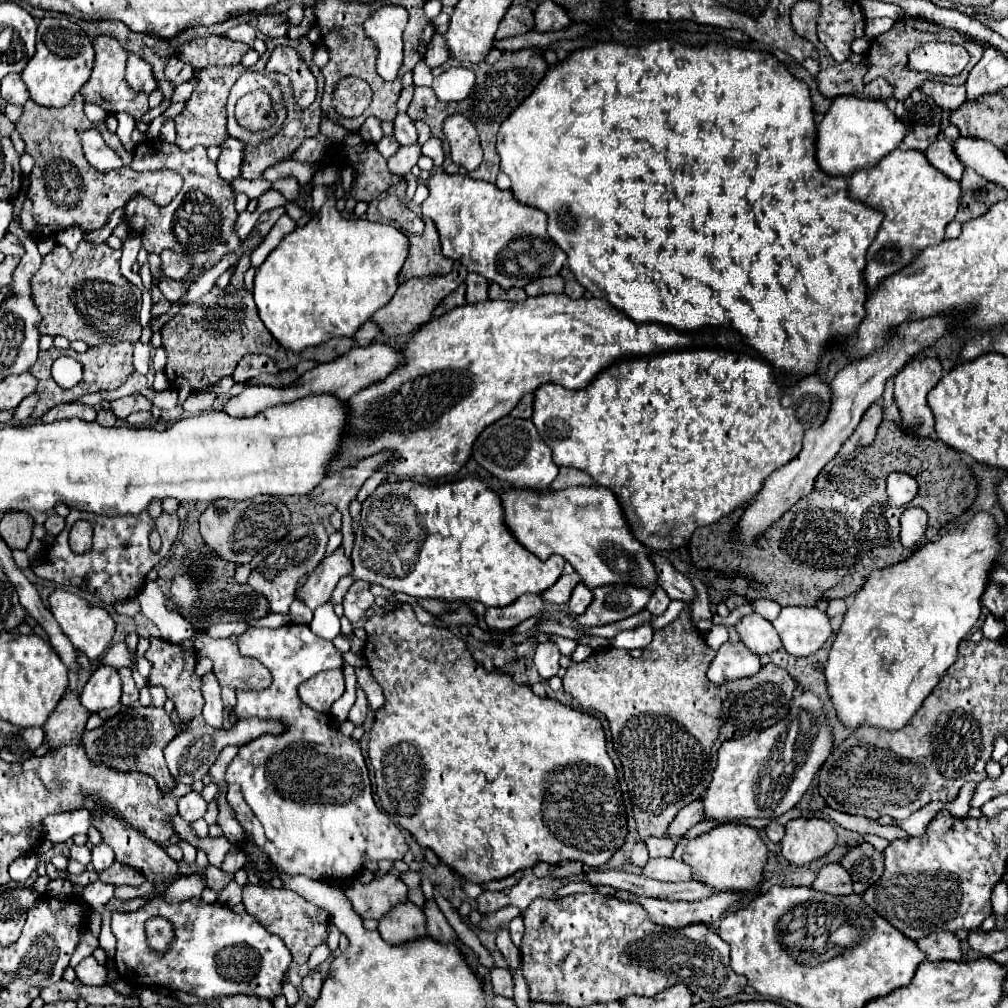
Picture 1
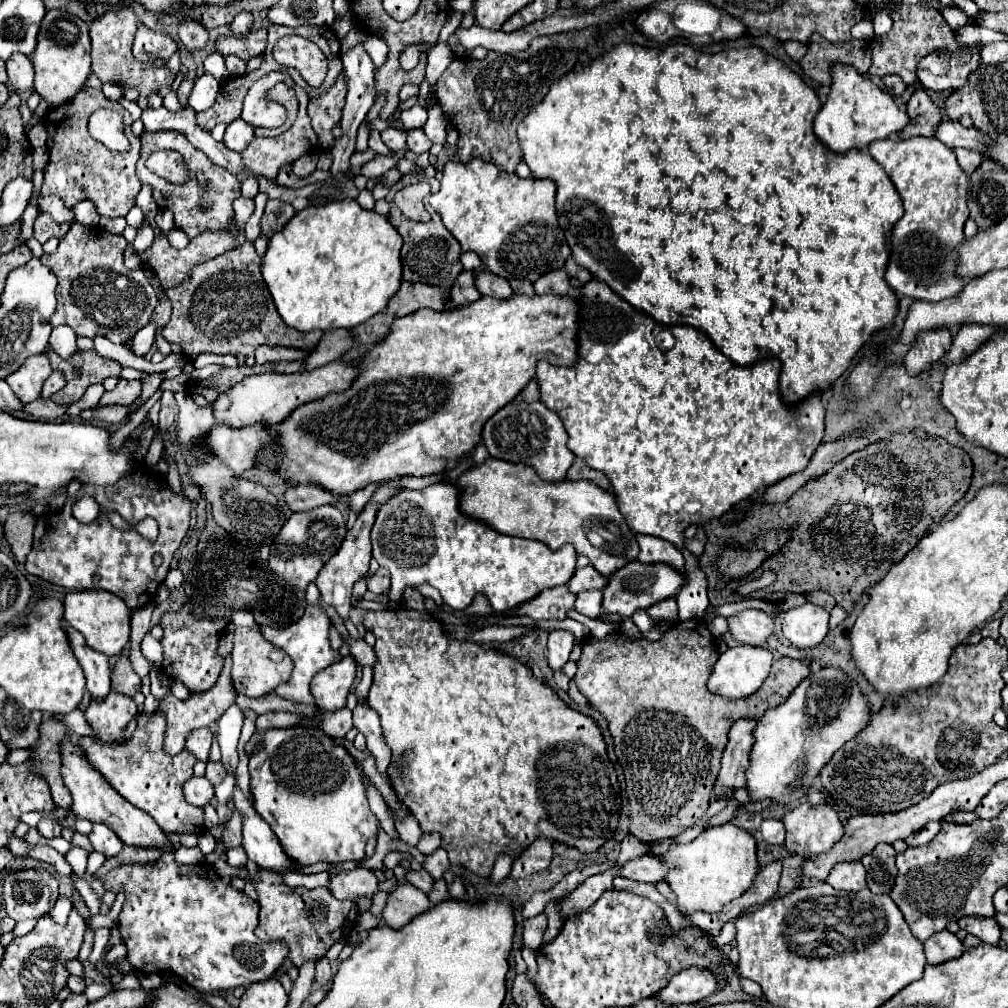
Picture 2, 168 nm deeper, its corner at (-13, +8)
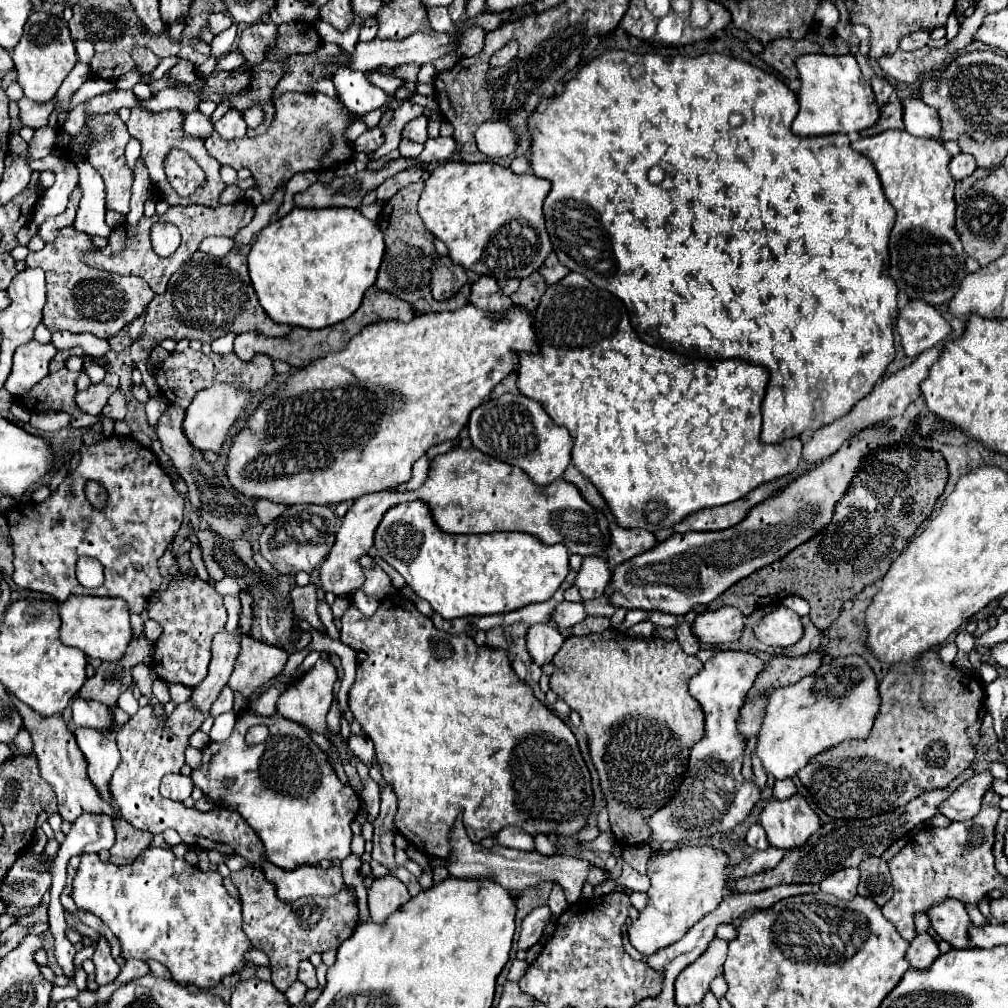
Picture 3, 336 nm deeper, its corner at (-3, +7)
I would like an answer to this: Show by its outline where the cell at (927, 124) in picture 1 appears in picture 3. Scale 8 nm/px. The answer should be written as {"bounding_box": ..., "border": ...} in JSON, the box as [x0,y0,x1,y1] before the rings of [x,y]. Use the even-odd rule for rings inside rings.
{"bounding_box":[871,101,903,133],"border":[[[891,101],[891,103],[883,105],[881,117],[879,117],[879,121],[877,121],[871,129],[877,129],[877,133],[887,131],[887,129],[903,129],[901,103],[899,103],[899,101]]]}

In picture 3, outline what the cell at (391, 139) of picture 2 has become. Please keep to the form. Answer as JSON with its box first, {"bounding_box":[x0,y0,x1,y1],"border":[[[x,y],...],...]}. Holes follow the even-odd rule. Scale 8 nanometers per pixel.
{"bounding_box":[355,127,383,153],"border":[[[379,127],[375,129],[369,129],[365,131],[357,141],[355,141],[355,151],[365,151],[365,153],[371,153],[375,151],[377,147],[383,145],[383,131]]]}

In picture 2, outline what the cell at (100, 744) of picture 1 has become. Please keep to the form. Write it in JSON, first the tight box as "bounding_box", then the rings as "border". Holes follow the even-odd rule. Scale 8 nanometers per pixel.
{"bounding_box":[159,658,237,756],"border":[[[231,658],[225,660],[223,672],[221,672],[217,684],[215,684],[211,690],[201,692],[201,694],[191,694],[187,700],[177,700],[177,698],[169,692],[169,694],[165,694],[165,696],[159,700],[159,708],[163,708],[163,716],[165,716],[165,720],[167,720],[165,742],[163,742],[163,750],[165,750],[167,754],[171,754],[171,756],[179,754],[179,752],[183,750],[185,736],[187,736],[191,730],[211,726],[211,724],[223,714],[223,710],[227,710],[227,708],[235,702],[237,692],[235,692],[233,684],[231,684],[231,674],[229,674],[229,670],[231,670]]]}

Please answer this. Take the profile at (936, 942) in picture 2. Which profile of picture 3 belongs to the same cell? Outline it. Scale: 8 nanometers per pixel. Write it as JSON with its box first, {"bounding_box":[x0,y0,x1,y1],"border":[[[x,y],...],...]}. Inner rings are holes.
{"bounding_box":[905,933,939,969],"border":[[[919,933],[911,941],[911,945],[905,953],[905,959],[915,969],[927,969],[937,957],[939,957],[939,949],[937,949],[935,939],[929,933]]]}

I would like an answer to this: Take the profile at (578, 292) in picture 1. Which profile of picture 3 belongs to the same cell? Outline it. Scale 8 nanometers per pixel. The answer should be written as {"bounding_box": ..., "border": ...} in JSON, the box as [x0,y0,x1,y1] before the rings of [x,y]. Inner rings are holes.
{"bounding_box":[539,253,569,285],"border":[[[549,253],[549,257],[545,259],[545,263],[541,265],[539,273],[541,273],[541,277],[545,277],[545,283],[547,283],[547,285],[553,285],[553,283],[557,283],[559,279],[563,279],[563,277],[569,273],[569,269],[559,263],[559,259],[557,259],[555,253]]]}

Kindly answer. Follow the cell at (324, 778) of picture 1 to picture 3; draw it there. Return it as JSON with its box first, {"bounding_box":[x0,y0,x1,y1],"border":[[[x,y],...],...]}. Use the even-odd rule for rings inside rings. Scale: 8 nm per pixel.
{"bounding_box":[191,709,359,869],"border":[[[245,709],[243,713],[239,713],[231,737],[221,743],[211,741],[201,753],[201,765],[191,771],[195,787],[199,787],[203,795],[209,797],[215,805],[235,809],[263,841],[267,859],[273,865],[281,869],[295,869],[299,865],[317,865],[323,859],[345,859],[349,855],[349,843],[353,837],[349,825],[355,817],[355,811],[349,809],[349,801],[359,797],[349,785],[343,785],[337,779],[327,755],[313,743],[313,739],[309,737],[309,733],[305,733],[301,725],[291,723],[279,713],[273,713],[271,717],[261,717],[251,709]],[[253,725],[267,725],[271,739],[261,745],[247,745],[245,733]],[[223,779],[233,779],[235,783],[225,789]]]}

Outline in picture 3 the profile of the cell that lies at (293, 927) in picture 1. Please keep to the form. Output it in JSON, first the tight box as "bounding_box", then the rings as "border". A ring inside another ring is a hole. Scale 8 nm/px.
{"bounding_box":[231,867,359,991],"border":[[[243,867],[231,873],[233,885],[239,889],[239,901],[243,909],[243,933],[253,947],[261,949],[271,963],[271,983],[279,991],[287,991],[297,981],[299,961],[309,959],[313,953],[325,953],[339,949],[339,945],[353,935],[359,923],[359,909],[355,897],[343,887],[333,897],[303,897],[293,903],[283,903],[275,895],[275,887],[265,881],[261,869]]]}

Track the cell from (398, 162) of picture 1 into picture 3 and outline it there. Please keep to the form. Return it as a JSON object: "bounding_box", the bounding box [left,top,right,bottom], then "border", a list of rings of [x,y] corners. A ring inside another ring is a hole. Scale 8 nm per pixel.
{"bounding_box":[403,115,429,143],"border":[[[419,115],[417,119],[413,119],[413,121],[409,121],[407,125],[405,125],[405,129],[403,129],[403,137],[407,137],[407,139],[411,139],[411,141],[417,141],[417,143],[425,143],[429,137],[427,137],[427,123],[429,123],[429,119],[425,117],[425,115]]]}

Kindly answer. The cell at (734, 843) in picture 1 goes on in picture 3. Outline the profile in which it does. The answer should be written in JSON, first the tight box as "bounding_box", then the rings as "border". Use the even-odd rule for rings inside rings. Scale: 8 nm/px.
{"bounding_box":[629,845,727,955],"border":[[[691,845],[691,847],[677,847],[667,853],[653,853],[647,863],[647,877],[651,881],[651,885],[647,889],[649,899],[647,899],[645,909],[639,911],[637,921],[633,921],[629,925],[629,943],[641,955],[653,955],[657,949],[669,947],[675,941],[679,941],[703,915],[717,909],[719,901],[723,899],[723,891],[725,891],[725,883],[727,883],[725,867],[727,867],[727,855],[713,847]]]}

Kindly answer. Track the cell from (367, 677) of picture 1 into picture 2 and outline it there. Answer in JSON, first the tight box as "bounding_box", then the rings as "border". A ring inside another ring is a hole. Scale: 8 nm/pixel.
{"bounding_box":[349,638,377,668],"border":[[[359,638],[359,640],[353,640],[353,642],[349,642],[349,648],[351,648],[351,654],[353,654],[353,658],[361,664],[361,666],[369,666],[369,668],[373,668],[375,664],[377,664],[377,656],[375,656],[375,650],[363,640],[363,638]]]}

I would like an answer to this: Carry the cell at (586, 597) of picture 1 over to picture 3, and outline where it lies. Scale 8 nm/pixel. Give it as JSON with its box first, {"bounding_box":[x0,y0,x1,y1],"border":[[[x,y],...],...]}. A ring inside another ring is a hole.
{"bounding_box":[551,603,585,629],"border":[[[557,603],[553,615],[551,615],[551,621],[559,627],[559,629],[567,629],[567,627],[573,627],[577,623],[581,623],[581,619],[585,619],[585,607],[583,603]]]}

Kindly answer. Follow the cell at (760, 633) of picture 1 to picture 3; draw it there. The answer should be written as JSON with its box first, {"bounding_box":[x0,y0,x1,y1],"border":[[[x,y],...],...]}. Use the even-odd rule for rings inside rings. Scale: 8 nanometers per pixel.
{"bounding_box":[691,607,743,643],"border":[[[721,607],[715,611],[697,613],[691,631],[701,643],[731,643],[737,641],[743,629],[743,613],[737,607]]]}

